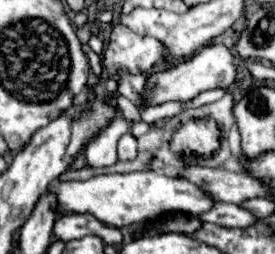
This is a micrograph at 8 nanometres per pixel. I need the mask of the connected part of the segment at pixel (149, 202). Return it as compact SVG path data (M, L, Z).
M153 170L129 174L105 174L85 182L55 182L49 192L59 192L59 212L87 212L103 224L123 228L129 224L149 224L163 216L185 214L199 216L213 208L215 200L197 184L181 176L165 176Z

